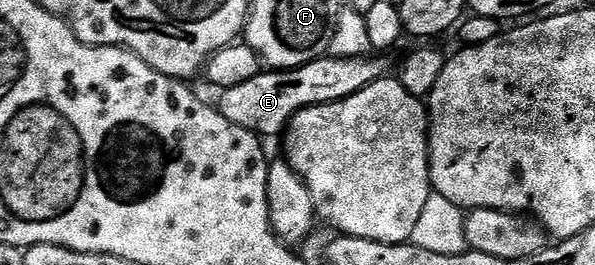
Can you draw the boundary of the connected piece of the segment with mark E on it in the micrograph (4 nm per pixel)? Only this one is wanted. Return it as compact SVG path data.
M327 55L299 68L262 70L258 75L248 78L248 82L240 82L240 86L225 89L221 93L220 110L224 118L228 118L228 122L236 122L259 137L267 138L266 136L274 136L277 132L279 135L300 109L343 100L356 94L364 86L383 79L387 75L386 64L374 59Z

